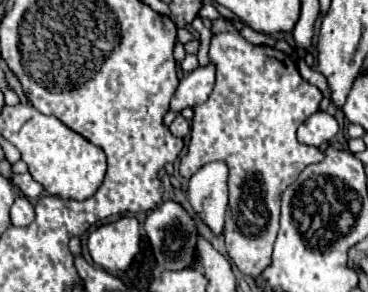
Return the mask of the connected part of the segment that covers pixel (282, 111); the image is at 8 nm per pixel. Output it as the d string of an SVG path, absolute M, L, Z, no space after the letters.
M220 18L212 22L212 42L210 42L210 60L218 64L218 76L216 86L210 98L194 106L194 118L192 118L192 132L190 132L190 144L188 154L180 160L180 176L190 178L202 164L220 160L228 166L228 224L224 230L226 238L226 250L232 258L232 262L238 266L242 274L258 276L266 264L270 264L272 246L278 234L278 216L280 216L280 196L282 192L300 176L300 172L318 160L322 160L322 152L310 146L304 146L296 140L296 128L312 116L322 100L322 92L306 82L298 68L296 60L288 54L278 52L272 46L254 46L246 42L238 30L232 26L230 20Z

